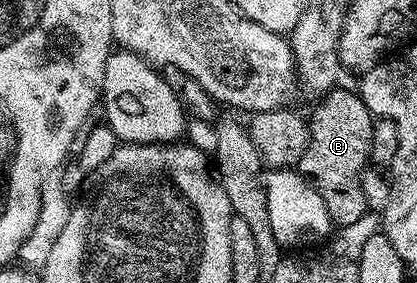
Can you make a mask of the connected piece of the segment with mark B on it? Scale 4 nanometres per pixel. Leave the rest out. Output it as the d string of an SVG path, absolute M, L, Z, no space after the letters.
M335 88L321 95L318 107L308 114L310 143L296 167L299 174L310 179L320 192L330 213L330 221L341 228L367 213L362 191L362 172L370 159L375 117L364 104L361 93Z

